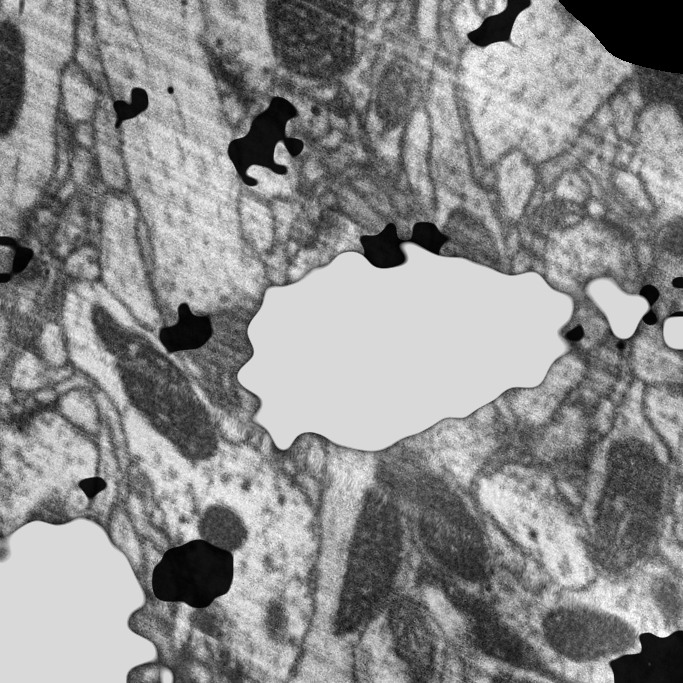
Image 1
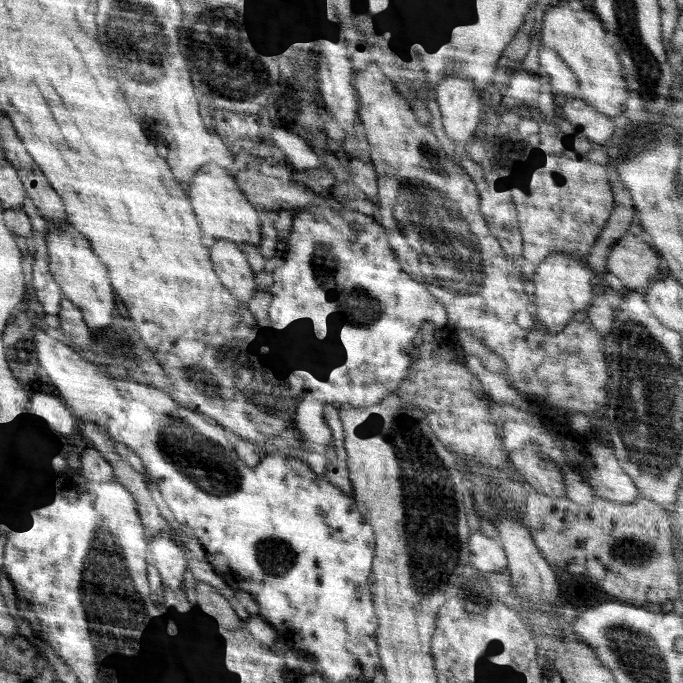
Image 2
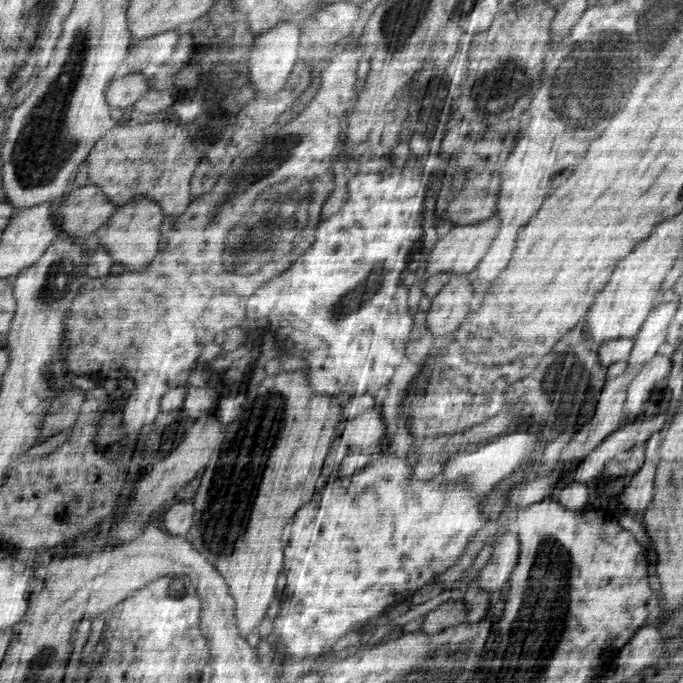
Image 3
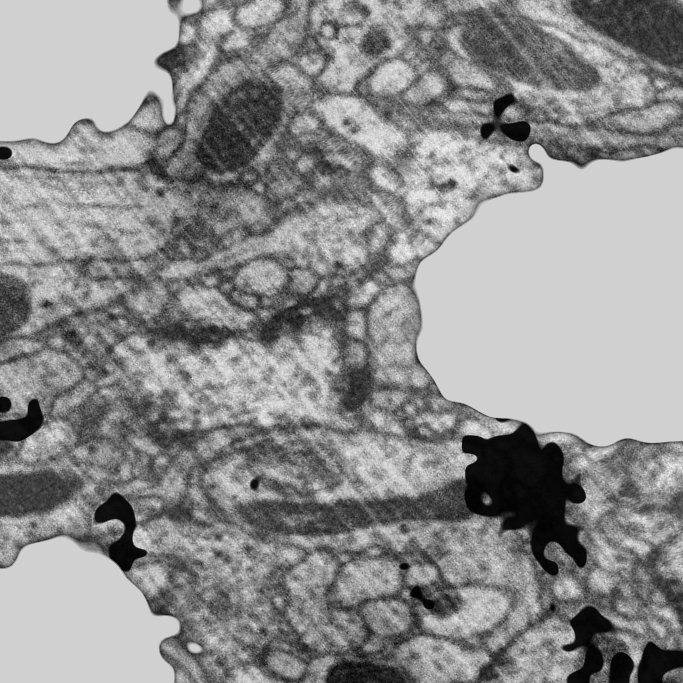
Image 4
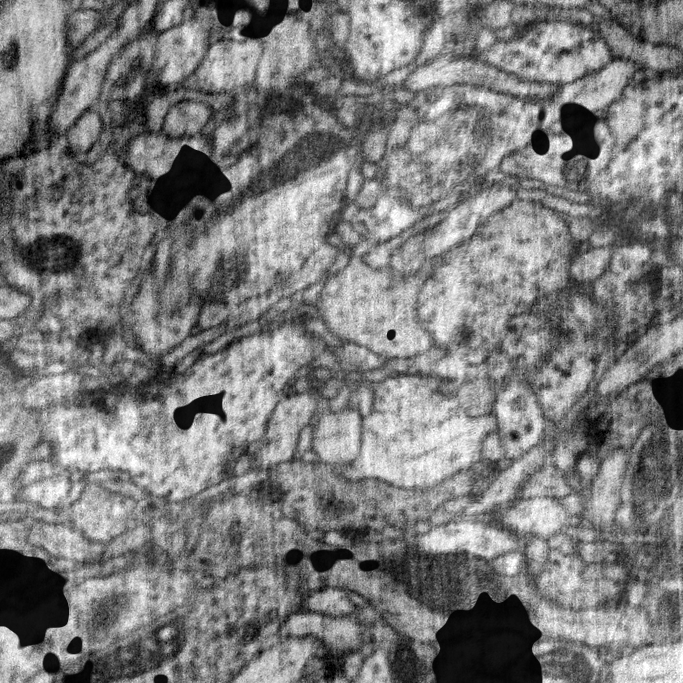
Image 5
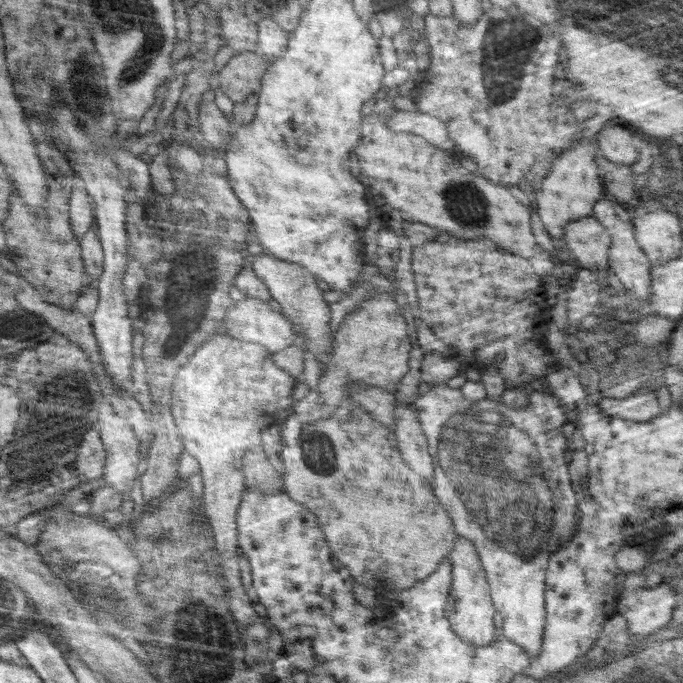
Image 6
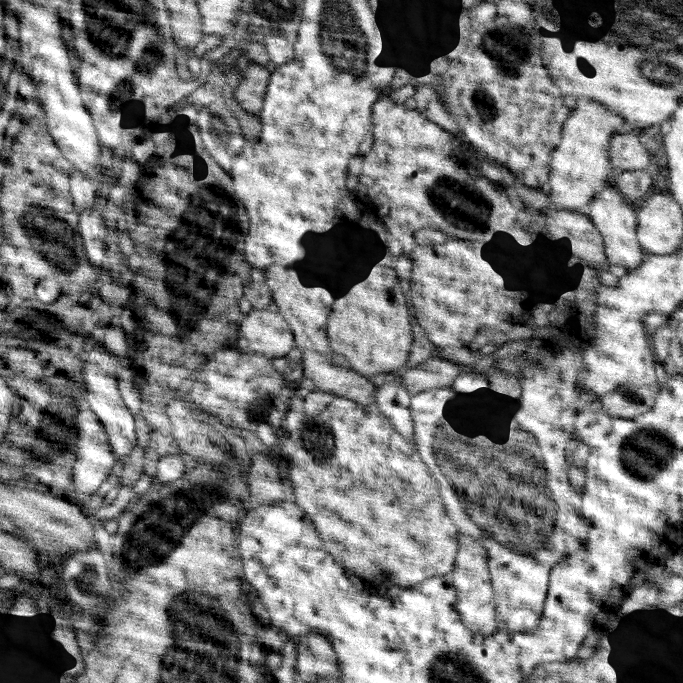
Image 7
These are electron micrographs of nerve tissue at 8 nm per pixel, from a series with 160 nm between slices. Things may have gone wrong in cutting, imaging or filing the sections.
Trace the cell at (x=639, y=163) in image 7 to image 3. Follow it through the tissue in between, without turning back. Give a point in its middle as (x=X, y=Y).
(x=124, y=90)

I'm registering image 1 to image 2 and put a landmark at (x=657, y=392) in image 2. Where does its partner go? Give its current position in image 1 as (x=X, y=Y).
(x=629, y=481)

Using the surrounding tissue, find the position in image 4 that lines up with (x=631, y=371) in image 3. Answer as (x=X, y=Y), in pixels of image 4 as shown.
(x=182, y=96)

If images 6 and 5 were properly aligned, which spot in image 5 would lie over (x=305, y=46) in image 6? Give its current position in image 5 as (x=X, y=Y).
(x=63, y=446)

